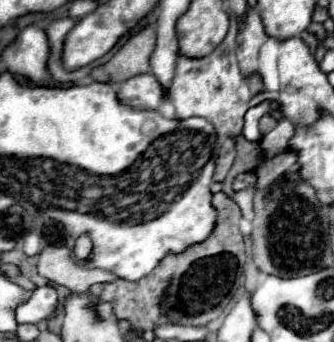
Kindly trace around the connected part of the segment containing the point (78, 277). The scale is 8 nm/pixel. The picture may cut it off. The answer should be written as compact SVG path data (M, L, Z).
M47 246L39 254L37 270L43 278L69 288L69 292L75 294L83 294L91 284L113 282L117 278L113 274L105 274L105 270L89 270L75 262L65 246Z

